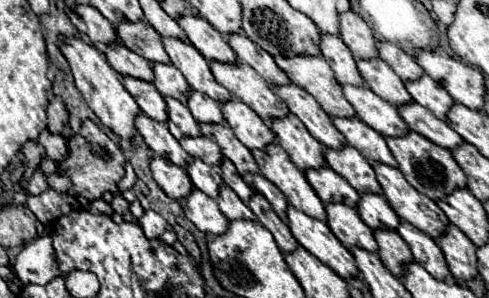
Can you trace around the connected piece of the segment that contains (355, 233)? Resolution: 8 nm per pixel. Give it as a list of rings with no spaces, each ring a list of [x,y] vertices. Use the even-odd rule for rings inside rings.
[[[327,203],[327,225],[333,235],[349,249],[349,247],[363,247],[367,251],[377,251],[377,243],[373,239],[371,229],[361,221],[353,207],[343,203]]]

